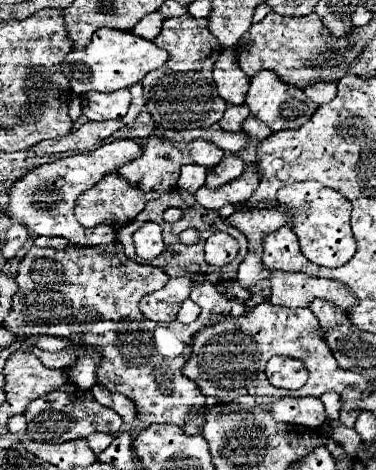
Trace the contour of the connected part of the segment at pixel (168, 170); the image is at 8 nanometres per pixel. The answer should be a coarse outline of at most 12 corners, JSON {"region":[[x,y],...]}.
{"region":[[154,132],[144,156],[118,174],[148,192],[170,192],[182,152]]}

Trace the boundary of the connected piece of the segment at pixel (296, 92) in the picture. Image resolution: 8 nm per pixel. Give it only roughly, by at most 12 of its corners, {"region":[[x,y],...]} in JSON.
{"region":[[272,70],[250,80],[246,104],[272,132],[316,112],[304,90]]}

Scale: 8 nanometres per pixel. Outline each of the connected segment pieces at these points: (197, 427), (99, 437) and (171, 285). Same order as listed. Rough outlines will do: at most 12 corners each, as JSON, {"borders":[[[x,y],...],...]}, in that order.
{"borders":[[[212,406],[192,408],[182,426],[184,434],[200,434]],[[90,434],[88,446],[100,454],[114,440],[112,434]],[[170,278],[140,300],[152,322],[174,322],[192,282]]]}

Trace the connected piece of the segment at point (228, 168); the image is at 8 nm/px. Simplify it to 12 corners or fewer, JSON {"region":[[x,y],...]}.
{"region":[[238,154],[208,172],[206,186],[222,186],[246,170]]}

